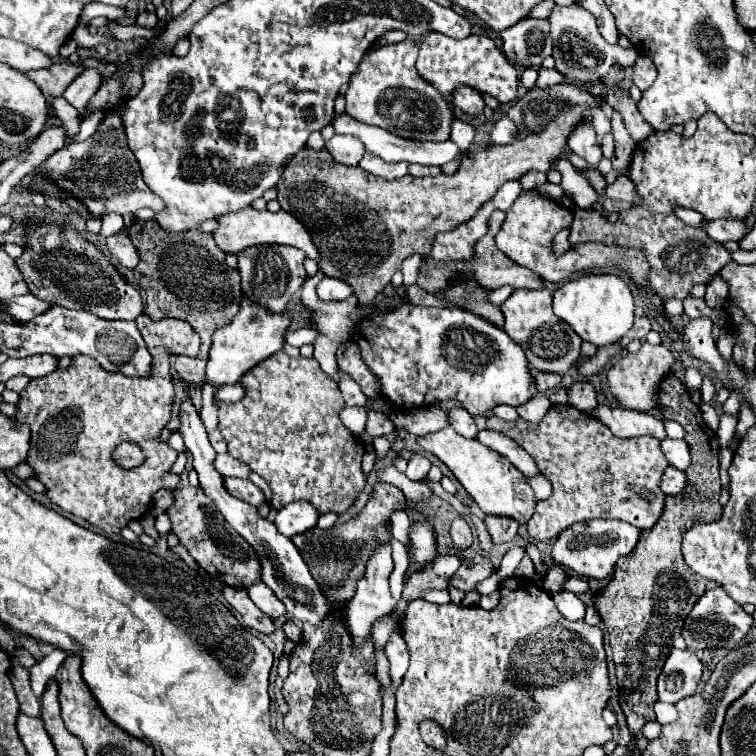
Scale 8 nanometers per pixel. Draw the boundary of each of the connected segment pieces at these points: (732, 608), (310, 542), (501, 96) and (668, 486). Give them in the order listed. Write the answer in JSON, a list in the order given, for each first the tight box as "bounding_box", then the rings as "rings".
[{"bounding_box":[682,588,754,650],"rings":[[[724,588],[708,590],[692,608],[690,616],[686,618],[682,636],[690,650],[704,650],[704,648],[728,648],[732,650],[752,628],[754,620],[750,614],[742,610],[738,602],[734,602]]]},{"bounding_box":[294,484,408,604],"rings":[[[376,484],[370,500],[356,518],[340,524],[338,528],[330,528],[330,530],[312,528],[294,536],[294,544],[298,552],[302,552],[302,558],[306,560],[314,580],[322,586],[322,590],[326,592],[326,596],[330,596],[330,600],[338,604],[346,600],[346,596],[354,594],[356,582],[366,572],[368,558],[382,544],[390,544],[392,536],[388,532],[388,524],[390,524],[390,516],[396,510],[408,510],[408,502],[404,494],[392,484]]]},{"bounding_box":[416,32,520,106],"rings":[[[430,32],[420,44],[416,70],[442,94],[448,106],[452,106],[452,92],[458,86],[470,86],[478,92],[490,94],[500,104],[514,102],[520,86],[514,64],[506,60],[506,56],[496,48],[494,40],[486,34],[470,34],[462,40],[454,40],[442,32]]]},{"bounding_box":[662,466,686,496],"rings":[[[668,466],[662,476],[662,492],[666,496],[676,496],[686,488],[686,474],[674,466]]]}]

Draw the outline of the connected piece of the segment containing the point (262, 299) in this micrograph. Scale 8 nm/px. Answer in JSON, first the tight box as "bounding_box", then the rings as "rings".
{"bounding_box":[238,246,306,314],"rings":[[[252,246],[238,252],[238,270],[242,276],[242,292],[256,304],[264,306],[270,314],[286,310],[292,296],[302,288],[306,280],[304,270],[306,254],[290,246]]]}

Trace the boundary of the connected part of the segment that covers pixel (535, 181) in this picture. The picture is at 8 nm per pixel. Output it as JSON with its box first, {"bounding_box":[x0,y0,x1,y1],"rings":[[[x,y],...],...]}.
{"bounding_box":[520,171,547,191],"rings":[[[530,171],[520,178],[522,189],[531,191],[536,186],[540,186],[547,182],[546,174],[538,171]]]}

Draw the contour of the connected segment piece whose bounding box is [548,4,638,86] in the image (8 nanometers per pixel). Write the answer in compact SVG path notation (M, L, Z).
M572 4L572 6L556 6L552 10L552 14L548 16L550 22L550 36L554 38L554 52L552 56L556 58L556 70L560 70L562 74L566 74L566 78L570 82L582 82L582 86L602 78L608 74L608 70L614 64L620 66L632 66L636 60L636 50L630 48L622 48L622 46L610 46L598 32L598 24L594 20L594 16Z

